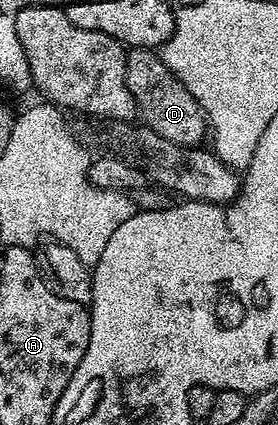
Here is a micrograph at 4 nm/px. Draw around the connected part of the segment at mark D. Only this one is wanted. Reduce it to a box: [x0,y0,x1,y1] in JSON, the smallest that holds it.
[125,49,209,147]

